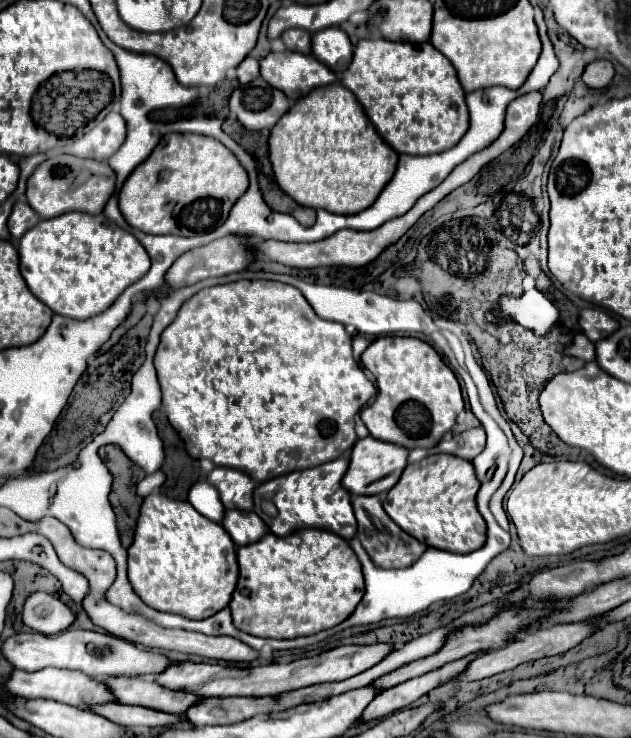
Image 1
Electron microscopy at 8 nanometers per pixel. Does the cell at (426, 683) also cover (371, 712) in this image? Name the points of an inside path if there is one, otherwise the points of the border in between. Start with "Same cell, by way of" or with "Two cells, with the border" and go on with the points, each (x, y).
Same cell, by way of (396, 691)

